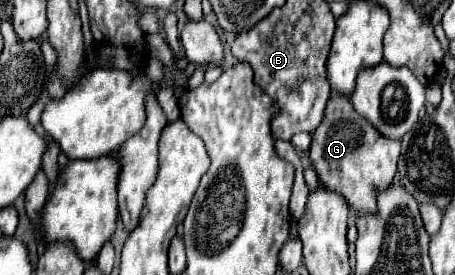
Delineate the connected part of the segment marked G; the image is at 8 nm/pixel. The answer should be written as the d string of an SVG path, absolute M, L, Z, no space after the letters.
M338 92L330 94L324 120L318 126L318 130L312 134L310 162L312 162L312 166L318 174L320 184L326 190L342 194L346 198L352 216L360 216L360 214L366 214L366 212L378 214L378 200L376 200L378 192L384 192L386 188L390 188L390 184L396 176L398 156L400 156L400 140L384 138L372 124L368 124L368 120L364 120L362 116L358 116L358 112L354 112L354 108L352 108L352 104L346 96L340 96Z

